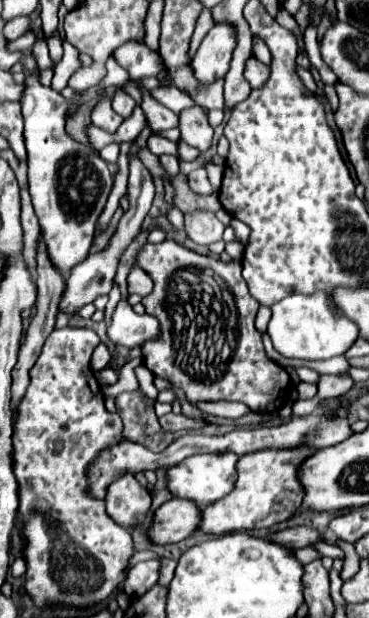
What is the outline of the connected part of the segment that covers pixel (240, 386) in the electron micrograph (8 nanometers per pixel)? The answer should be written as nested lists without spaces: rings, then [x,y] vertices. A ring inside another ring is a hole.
[[[167,238],[161,244],[147,242],[137,252],[137,266],[143,268],[155,284],[153,292],[143,298],[143,306],[147,308],[147,314],[159,320],[161,334],[157,340],[147,340],[141,346],[145,366],[155,376],[161,376],[173,382],[177,388],[185,390],[187,400],[191,404],[215,402],[215,400],[243,402],[253,412],[259,412],[259,414],[271,412],[271,410],[275,412],[283,404],[287,404],[293,382],[287,370],[265,354],[261,334],[253,326],[255,314],[259,310],[259,302],[247,290],[247,284],[241,276],[241,270],[243,270],[241,260],[231,260],[229,264],[225,264],[211,256],[191,252],[179,242],[175,242],[173,238]]]

